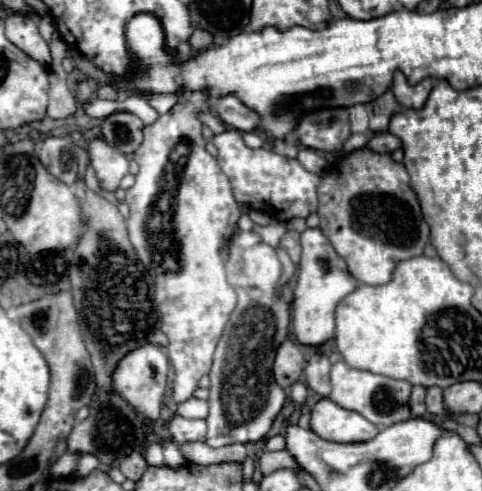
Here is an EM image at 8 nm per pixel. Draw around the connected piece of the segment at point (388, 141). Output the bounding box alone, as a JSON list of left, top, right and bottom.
[367,132,401,154]

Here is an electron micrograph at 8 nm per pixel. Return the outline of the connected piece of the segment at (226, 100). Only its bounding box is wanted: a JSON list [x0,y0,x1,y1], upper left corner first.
[215,96,259,132]

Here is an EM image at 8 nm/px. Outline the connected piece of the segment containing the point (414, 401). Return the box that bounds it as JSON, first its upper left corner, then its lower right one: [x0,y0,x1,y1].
[409,386,425,418]

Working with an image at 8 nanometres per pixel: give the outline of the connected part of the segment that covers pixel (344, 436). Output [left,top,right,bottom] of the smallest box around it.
[311,398,379,442]

